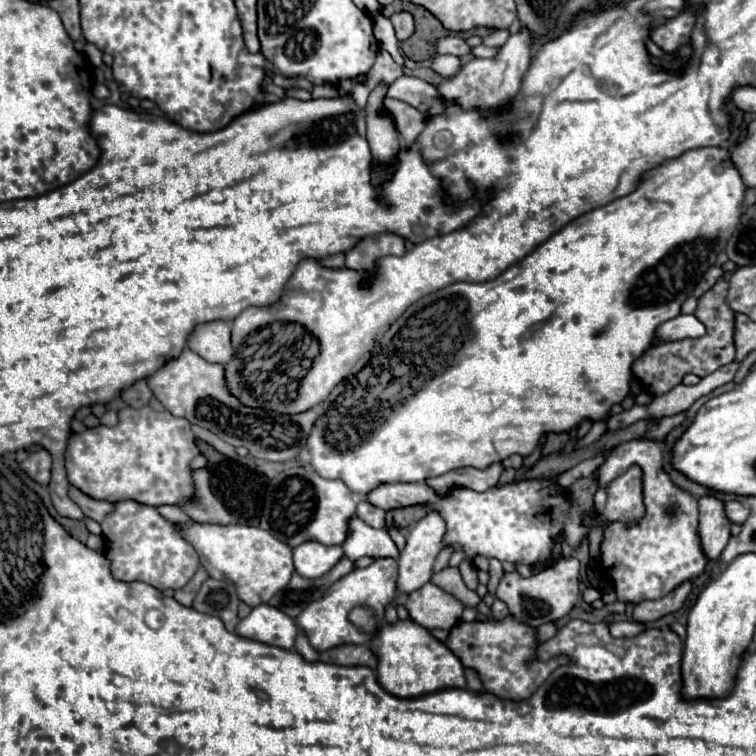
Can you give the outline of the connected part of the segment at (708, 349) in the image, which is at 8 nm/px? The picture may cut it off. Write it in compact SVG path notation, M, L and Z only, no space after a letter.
M720 279L710 291L706 291L698 299L698 307L694 315L706 325L706 335L698 339L682 339L682 341L664 341L654 347L650 347L632 367L634 375L640 379L642 387L650 395L664 395L670 389L674 389L684 375L694 373L698 377L706 377L714 373L716 369L728 365L736 357L736 345L734 345L734 311L726 303L728 295L728 283Z

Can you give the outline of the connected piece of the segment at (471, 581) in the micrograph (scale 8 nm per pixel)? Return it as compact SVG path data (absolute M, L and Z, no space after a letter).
M470 559L462 561L460 569L462 569L462 579L464 579L466 587L468 587L468 589L476 589L476 587L478 587L478 573L476 573L472 561L470 561Z

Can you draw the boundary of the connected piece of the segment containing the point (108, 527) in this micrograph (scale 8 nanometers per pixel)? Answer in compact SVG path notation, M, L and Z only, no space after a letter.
M134 501L114 505L114 513L102 521L102 531L106 539L106 557L112 563L114 577L120 581L144 581L156 589L180 589L200 567L196 549L170 521L148 505L138 505Z

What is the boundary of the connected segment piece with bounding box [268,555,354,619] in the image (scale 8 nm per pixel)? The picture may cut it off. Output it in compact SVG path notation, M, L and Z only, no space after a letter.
M344 555L326 575L322 575L318 579L306 579L306 577L294 573L290 585L286 587L286 595L282 591L282 593L274 595L268 603L278 607L278 609L282 609L292 619L296 619L312 601L320 599L322 593L326 593L332 583L336 583L340 577L344 577L352 569L354 569L354 561L350 561Z

